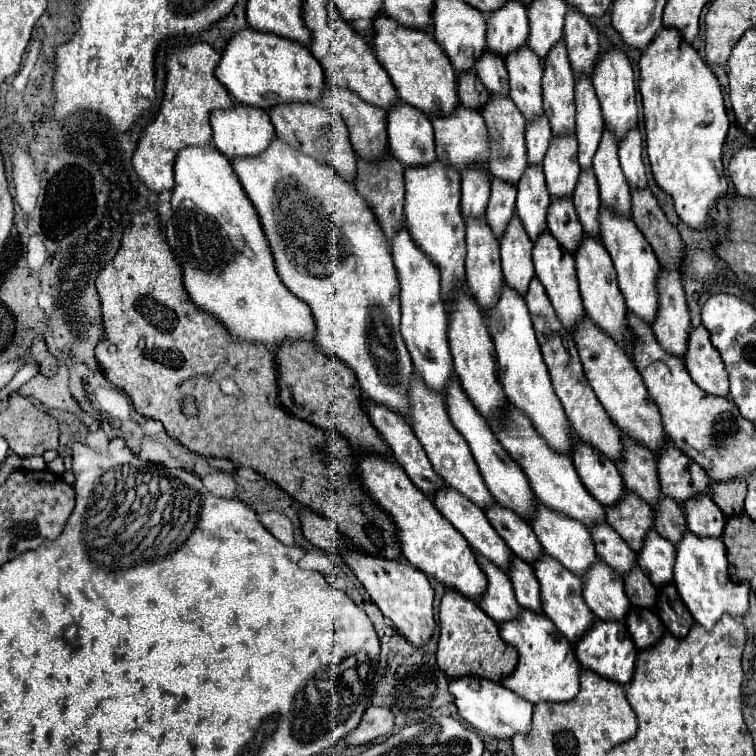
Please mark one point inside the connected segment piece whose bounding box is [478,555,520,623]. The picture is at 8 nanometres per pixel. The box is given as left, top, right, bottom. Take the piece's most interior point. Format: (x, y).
(498, 602)

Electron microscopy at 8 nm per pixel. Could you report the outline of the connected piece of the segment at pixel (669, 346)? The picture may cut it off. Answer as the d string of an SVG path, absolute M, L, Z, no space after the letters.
M660 271L658 291L660 291L660 309L652 325L652 331L666 353L684 359L690 337L690 311L686 305L680 273Z

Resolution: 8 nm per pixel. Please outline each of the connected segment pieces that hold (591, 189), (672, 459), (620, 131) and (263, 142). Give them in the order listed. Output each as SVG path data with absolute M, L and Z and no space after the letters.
M594 171L580 173L572 201L574 201L574 207L576 207L578 219L584 227L584 233L600 239L600 221L598 221L600 197L598 197L598 185L596 185Z
M672 443L658 455L658 475L662 493L684 505L694 495L706 495L710 479L700 465L680 453Z
M612 49L612 51L604 53L604 55L600 55L600 59L596 63L596 73L592 77L592 85L594 85L596 95L600 99L600 107L602 107L602 117L604 117L606 129L616 137L616 141L624 139L624 135L638 125L634 71L630 67L630 61L628 61L626 53Z
M236 105L234 109L212 113L210 125L212 125L212 137L214 137L212 141L216 149L222 155L226 155L230 161L240 159L240 157L258 157L260 153L264 153L264 149L268 149L268 145L276 137L274 125L270 123L268 113L260 109L248 109L244 105Z

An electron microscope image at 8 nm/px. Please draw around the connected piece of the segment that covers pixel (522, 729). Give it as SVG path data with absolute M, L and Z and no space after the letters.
M464 677L464 679L456 679L456 681L450 679L450 693L454 695L454 703L458 707L460 717L470 727L474 727L476 731L480 731L480 733L484 733L496 741L512 743L512 737L516 733L528 735L532 729L530 725L532 725L534 705L530 701L518 697L510 689L506 689L504 685L476 679L476 677Z

